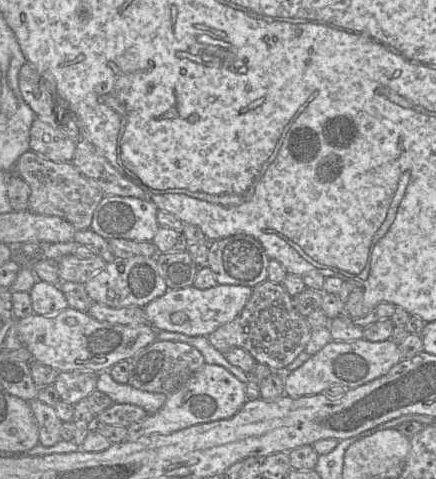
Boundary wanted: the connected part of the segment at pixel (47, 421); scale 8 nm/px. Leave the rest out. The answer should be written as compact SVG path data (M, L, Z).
M37 398L29 404L38 424L39 444L51 447L60 442L63 422L57 416L55 408Z

